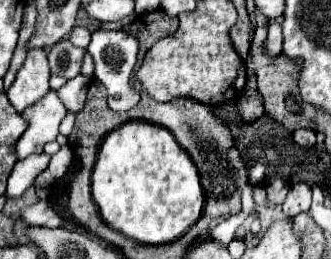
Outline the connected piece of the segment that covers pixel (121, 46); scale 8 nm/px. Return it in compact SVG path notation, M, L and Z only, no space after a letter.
M96 30L96 32L92 32L92 40L86 50L90 52L90 56L94 58L94 64L96 64L94 76L106 86L108 106L118 112L124 112L124 110L130 110L132 106L136 106L140 94L132 82L132 74L134 74L136 56L138 56L138 40L132 34L126 34L120 30Z

